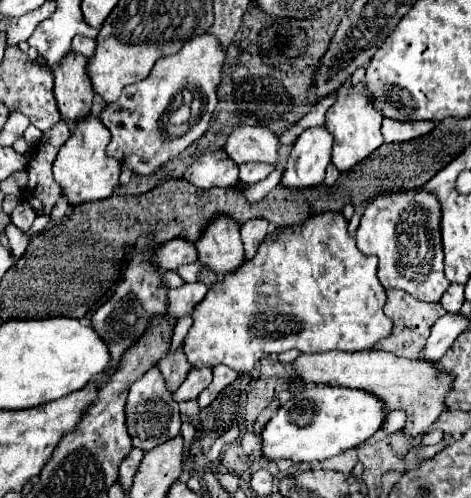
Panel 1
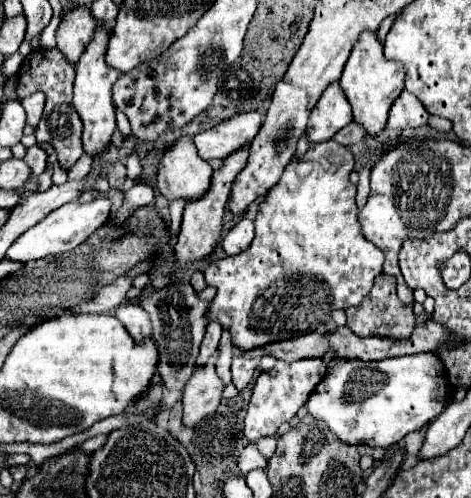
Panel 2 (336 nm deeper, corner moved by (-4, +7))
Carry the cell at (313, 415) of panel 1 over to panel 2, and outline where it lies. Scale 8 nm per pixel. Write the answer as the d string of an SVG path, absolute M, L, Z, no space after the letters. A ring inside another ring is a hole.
M422 353L422 355L390 357L380 361L350 359L344 361L342 365L334 365L328 369L318 389L310 395L306 409L312 417L328 423L330 431L348 445L366 443L370 447L390 447L400 439L404 439L408 433L418 431L426 423L434 421L450 401L452 401L452 387L446 377L444 363L434 353Z

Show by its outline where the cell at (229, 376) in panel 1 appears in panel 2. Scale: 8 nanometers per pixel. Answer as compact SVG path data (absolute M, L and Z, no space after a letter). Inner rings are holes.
M236 357L232 361L232 383L236 385L236 389L244 389L248 387L248 383L252 381L252 375L254 375L254 367L256 363L252 363L250 359L242 359L242 357Z

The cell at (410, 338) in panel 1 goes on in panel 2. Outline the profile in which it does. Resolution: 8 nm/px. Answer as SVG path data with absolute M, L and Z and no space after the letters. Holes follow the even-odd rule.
M378 275L370 293L362 299L360 305L346 309L346 327L350 327L358 337L390 337L390 339L406 339L410 337L416 325L416 317L412 313L412 305L402 303L396 295L396 281L390 275Z

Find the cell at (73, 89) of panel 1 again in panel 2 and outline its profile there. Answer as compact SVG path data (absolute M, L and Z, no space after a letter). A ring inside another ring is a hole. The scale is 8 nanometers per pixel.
M72 7L64 11L62 21L56 29L56 41L62 55L76 63L78 55L86 49L86 45L92 41L92 33L96 29L96 19L92 17L88 7Z

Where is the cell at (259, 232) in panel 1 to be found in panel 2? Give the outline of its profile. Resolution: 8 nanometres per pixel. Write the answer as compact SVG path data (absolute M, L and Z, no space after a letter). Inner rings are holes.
M244 217L222 239L222 249L226 255L238 255L250 247L252 239L254 239L254 221Z

